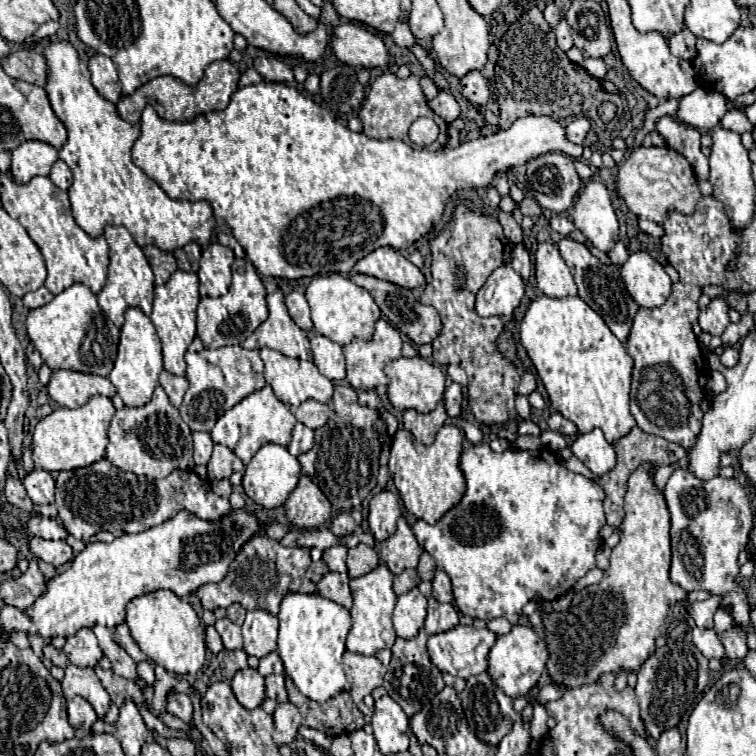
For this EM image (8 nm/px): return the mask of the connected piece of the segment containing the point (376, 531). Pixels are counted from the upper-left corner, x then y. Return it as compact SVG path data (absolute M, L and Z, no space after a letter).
M384 490L376 494L370 500L370 514L368 514L368 524L370 532L374 534L376 542L386 540L396 532L396 520L400 518L400 500L396 494Z

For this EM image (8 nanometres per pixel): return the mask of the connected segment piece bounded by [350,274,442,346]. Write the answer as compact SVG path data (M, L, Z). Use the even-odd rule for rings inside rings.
M350 274L350 280L354 284L358 284L360 288L368 290L374 298L374 302L380 306L380 310L384 312L384 316L402 332L406 334L414 344L432 344L436 340L436 336L440 334L440 328L442 328L442 322L440 322L440 314L432 308L432 306L424 306L418 302L418 298L414 296L412 290L406 290L406 288L400 288L392 282L384 282L384 280L378 280L374 276L366 276L366 274Z

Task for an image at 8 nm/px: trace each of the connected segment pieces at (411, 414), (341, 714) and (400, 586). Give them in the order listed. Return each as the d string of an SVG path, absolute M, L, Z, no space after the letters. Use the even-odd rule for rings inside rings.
M440 402L440 404L436 406L436 410L430 412L430 414L420 414L420 412L416 412L416 410L406 410L402 422L404 422L404 428L406 428L408 432L412 432L414 438L416 438L420 444L430 446L430 444L434 442L436 432L444 426L446 418L448 418L448 414L446 414L446 410L444 410L444 404Z
M286 678L286 690L290 696L288 700L296 704L296 708L302 714L302 724L316 728L330 738L350 734L354 730L360 730L366 724L364 714L352 702L348 692L340 692L338 696L326 700L324 704L318 704L302 696L290 678Z
M404 570L402 574L394 576L394 592L396 594L406 594L414 586L420 584L420 576L416 570Z

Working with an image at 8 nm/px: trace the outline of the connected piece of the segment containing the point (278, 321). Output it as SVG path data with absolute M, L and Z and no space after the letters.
M276 290L266 296L268 302L268 318L262 322L256 332L252 332L244 340L244 348L272 348L284 356L292 356L298 360L312 360L310 342L304 330L300 330L288 314L284 292Z

